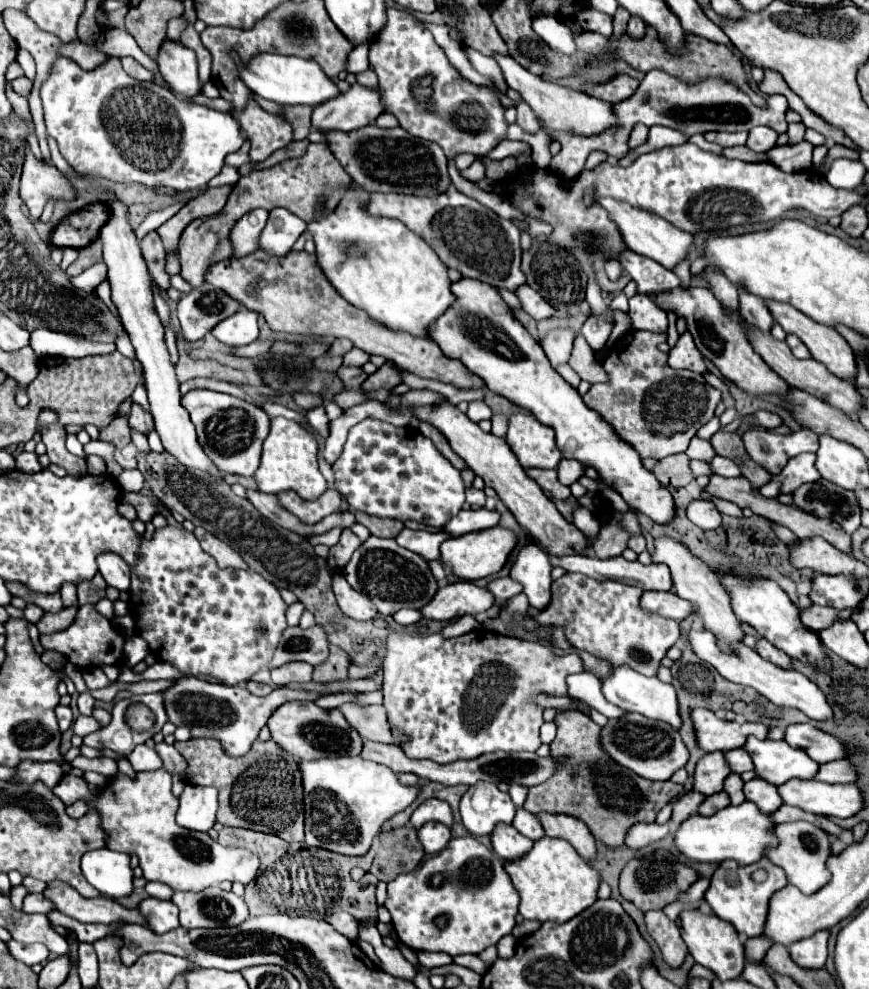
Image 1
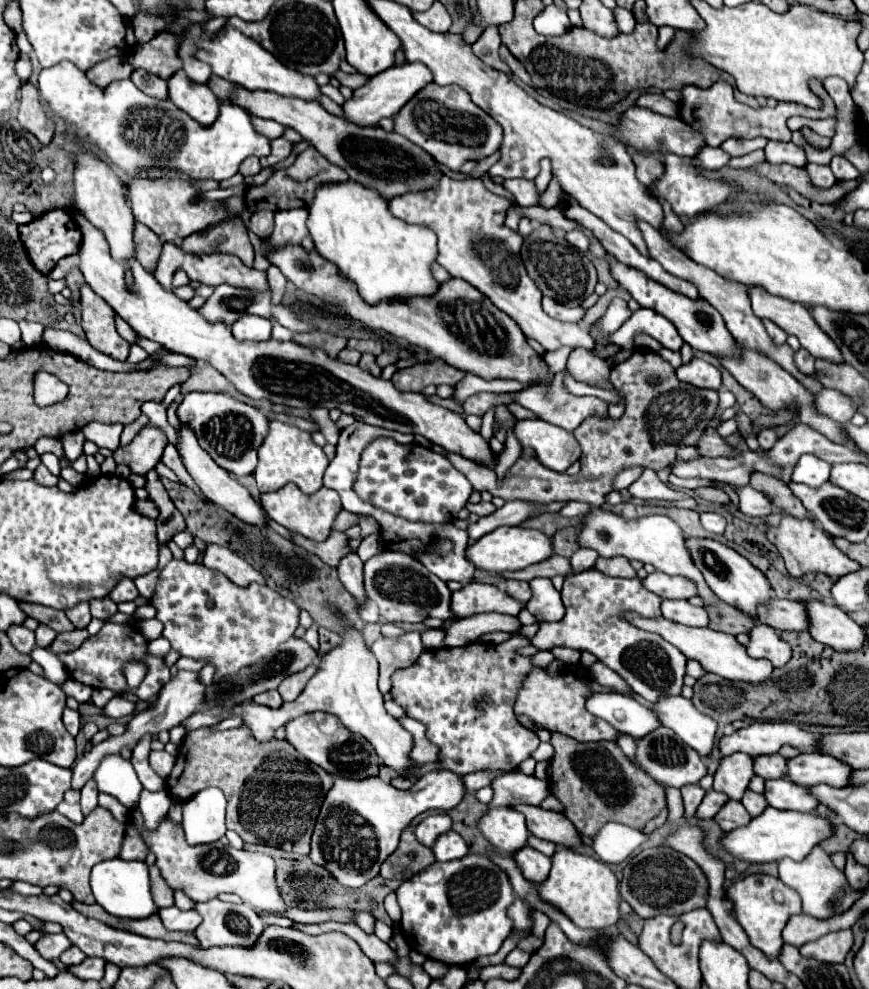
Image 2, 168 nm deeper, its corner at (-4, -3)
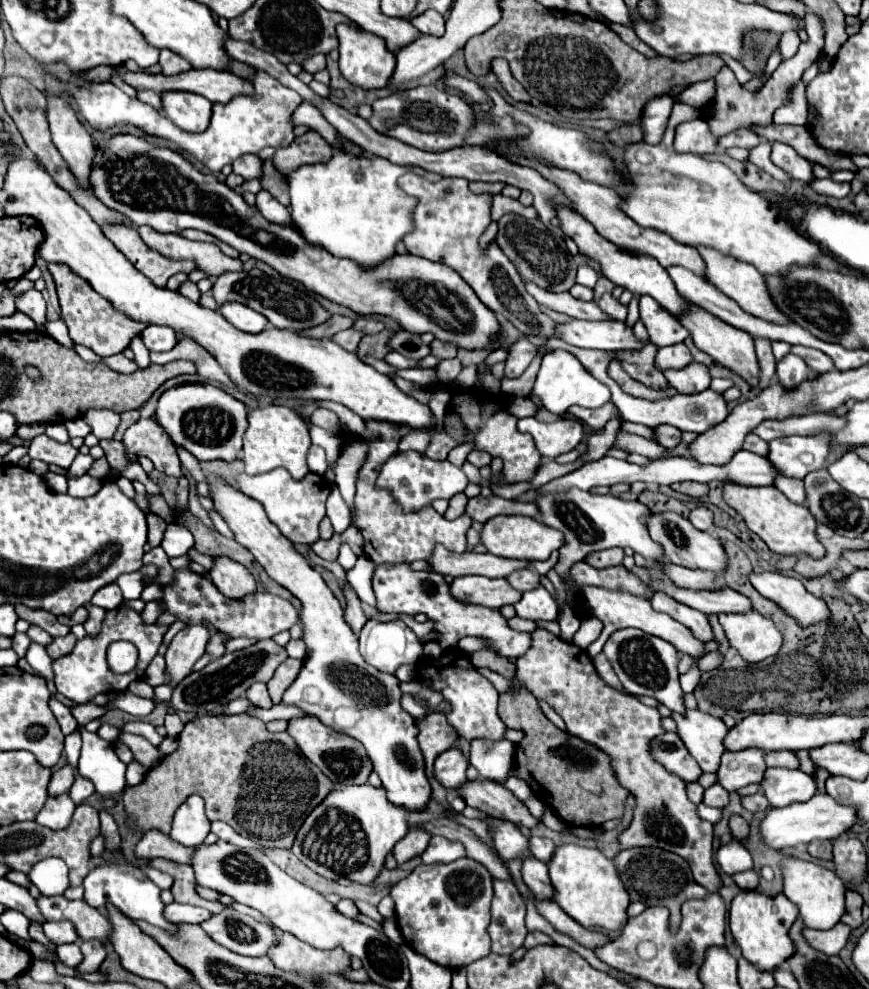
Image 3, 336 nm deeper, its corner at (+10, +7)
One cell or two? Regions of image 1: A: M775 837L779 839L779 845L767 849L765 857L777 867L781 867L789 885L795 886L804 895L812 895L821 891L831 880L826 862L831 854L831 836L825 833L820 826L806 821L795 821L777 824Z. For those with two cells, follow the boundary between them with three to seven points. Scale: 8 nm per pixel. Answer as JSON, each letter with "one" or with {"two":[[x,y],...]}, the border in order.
{"A":"one"}

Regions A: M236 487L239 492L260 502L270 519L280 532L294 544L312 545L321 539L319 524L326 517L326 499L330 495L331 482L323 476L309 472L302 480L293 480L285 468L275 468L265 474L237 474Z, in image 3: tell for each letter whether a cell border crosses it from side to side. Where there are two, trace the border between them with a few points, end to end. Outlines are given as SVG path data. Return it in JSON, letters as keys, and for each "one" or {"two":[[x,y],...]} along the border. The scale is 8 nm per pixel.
{"A":"one"}

